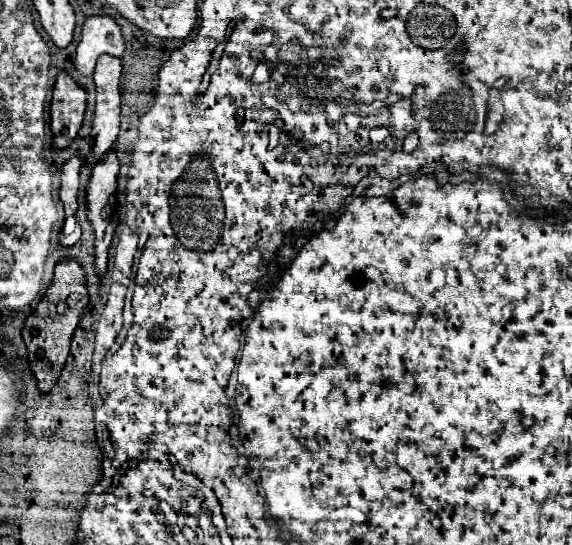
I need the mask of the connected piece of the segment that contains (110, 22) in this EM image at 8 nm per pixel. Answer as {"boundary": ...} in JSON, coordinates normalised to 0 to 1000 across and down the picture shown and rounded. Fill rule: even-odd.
{"boundary":[[[156,29],[145,59],[142,77],[135,84],[131,125],[145,136],[163,136],[166,114],[177,99],[212,106],[219,95],[219,73],[212,62],[212,48],[198,29]]]}

